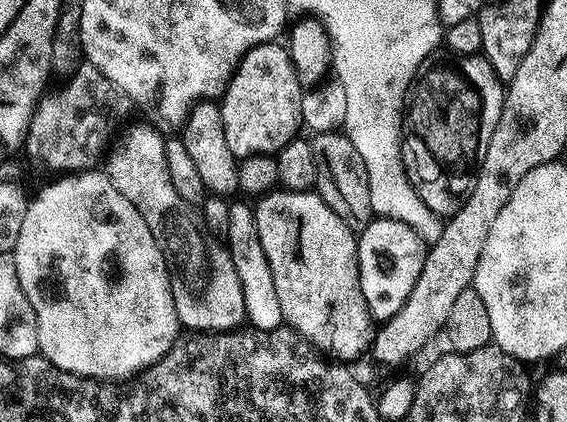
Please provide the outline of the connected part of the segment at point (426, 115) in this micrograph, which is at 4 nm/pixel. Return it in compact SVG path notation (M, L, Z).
M481 54L454 61L451 67L434 67L427 75L422 73L417 76L408 99L408 110L404 115L404 123L408 128L404 143L408 149L403 150L402 160L406 163L410 182L418 190L420 201L424 201L424 205L428 205L434 215L449 217L464 205L472 180L488 153L492 133L500 121L503 98L503 80L496 77L492 65Z

